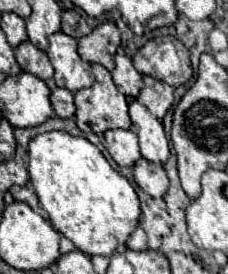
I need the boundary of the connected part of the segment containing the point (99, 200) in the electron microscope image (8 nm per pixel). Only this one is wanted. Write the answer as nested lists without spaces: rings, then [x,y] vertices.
[[[45,132],[33,138],[29,142],[29,176],[37,192],[39,204],[49,214],[49,222],[57,228],[57,232],[61,232],[81,252],[89,256],[95,256],[95,254],[111,256],[119,246],[127,242],[131,232],[139,226],[141,206],[139,206],[135,188],[125,176],[113,170],[111,164],[105,160],[105,156],[99,152],[99,148],[83,136],[77,138],[65,132]]]

